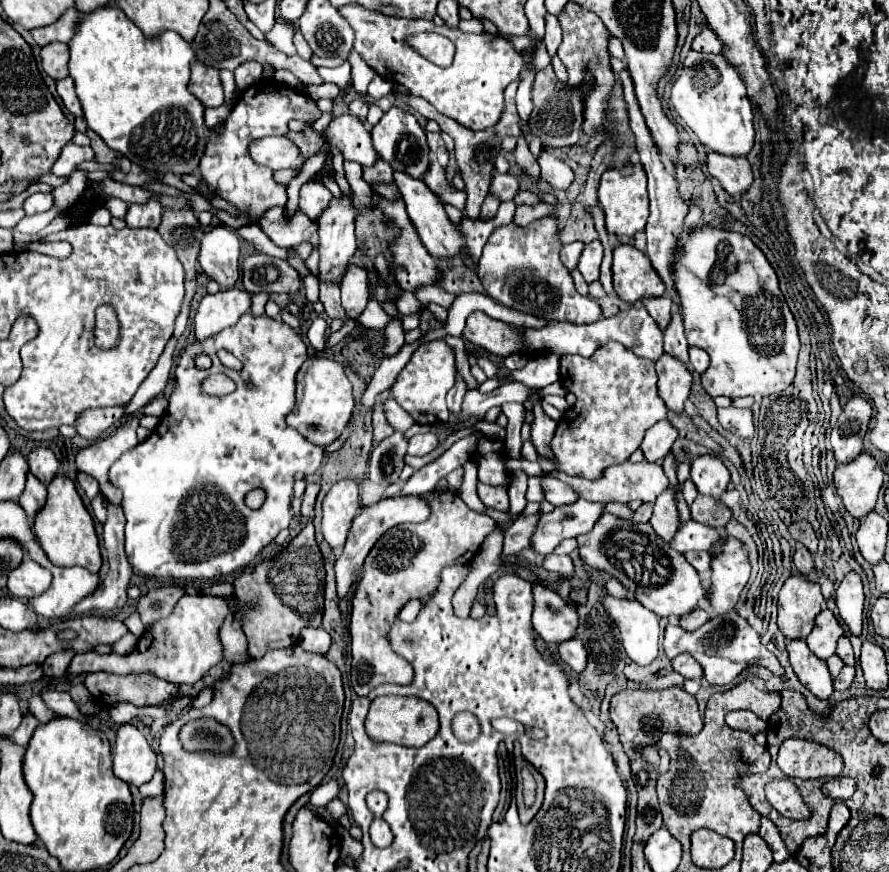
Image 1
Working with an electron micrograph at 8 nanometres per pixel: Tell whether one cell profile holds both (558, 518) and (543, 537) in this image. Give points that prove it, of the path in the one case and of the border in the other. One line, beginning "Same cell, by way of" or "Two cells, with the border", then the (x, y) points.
Same cell, by way of (542, 523)

